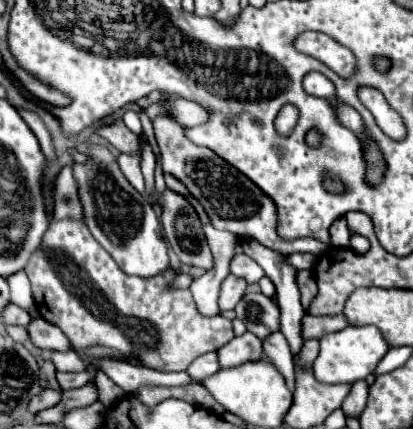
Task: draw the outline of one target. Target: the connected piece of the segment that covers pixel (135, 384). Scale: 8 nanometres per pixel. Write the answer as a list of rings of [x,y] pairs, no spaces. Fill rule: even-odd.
[[[100,359],[98,361],[100,371],[104,371],[118,387],[122,387],[126,393],[134,393],[140,385],[153,386],[182,386],[192,383],[192,377],[185,371],[164,372],[146,369],[146,367],[134,367],[122,359]]]

